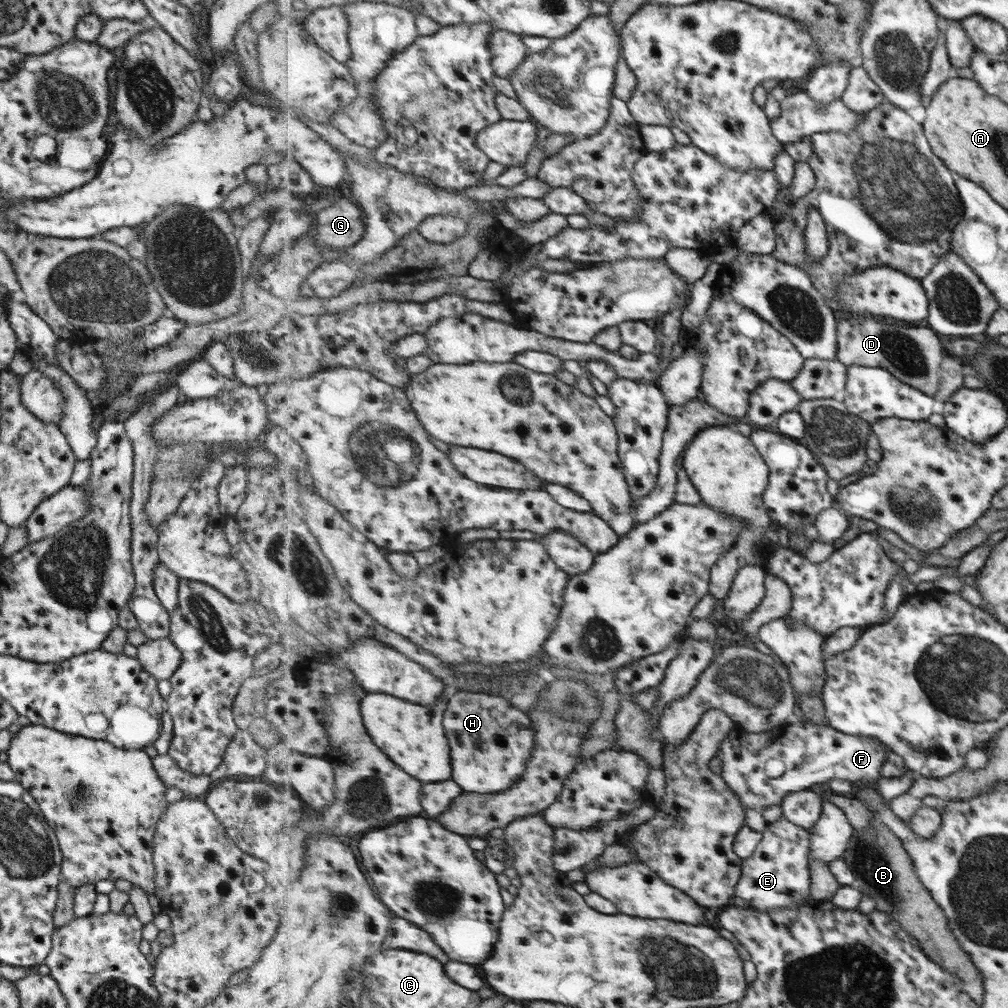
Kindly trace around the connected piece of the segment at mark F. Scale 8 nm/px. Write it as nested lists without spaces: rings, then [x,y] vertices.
[[[797,715],[787,723],[765,732],[750,732],[740,725],[734,727],[729,736],[723,741],[718,758],[722,761],[720,775],[729,786],[741,797],[746,809],[782,805],[783,799],[789,794],[807,790],[813,784],[825,784],[829,780],[841,778],[851,784],[867,781],[877,784],[882,776],[882,766],[890,747],[878,738],[861,735],[845,734],[829,725],[815,724]]]

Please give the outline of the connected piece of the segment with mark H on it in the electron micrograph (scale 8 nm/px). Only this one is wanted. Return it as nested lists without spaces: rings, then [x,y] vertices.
[[[457,691],[444,712],[444,729],[450,739],[453,780],[468,793],[501,793],[522,780],[537,748],[537,731],[530,715],[499,694]]]

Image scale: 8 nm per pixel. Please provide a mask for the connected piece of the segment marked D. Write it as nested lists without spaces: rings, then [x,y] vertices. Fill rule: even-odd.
[[[853,315],[839,321],[839,360],[847,367],[859,365],[882,367],[903,382],[917,387],[935,398],[942,377],[941,362],[945,360],[943,342],[927,325],[905,328],[887,324],[887,320]]]

